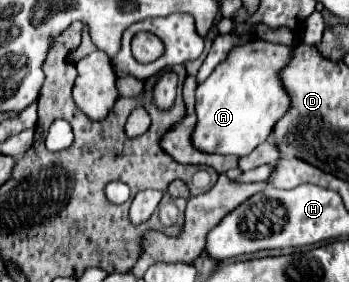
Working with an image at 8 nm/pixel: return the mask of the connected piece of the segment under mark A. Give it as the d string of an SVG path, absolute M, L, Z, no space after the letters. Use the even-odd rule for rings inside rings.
M252 34L250 40L244 40L230 50L226 60L214 68L214 72L202 82L196 90L196 116L198 124L194 130L194 146L198 146L204 152L216 152L216 154L234 154L234 156L248 156L256 146L262 142L268 142L274 134L276 122L286 114L290 106L290 94L286 94L286 88L282 86L280 72L288 66L290 58L294 54L294 46L290 44L278 44L268 42L264 38L256 38Z

